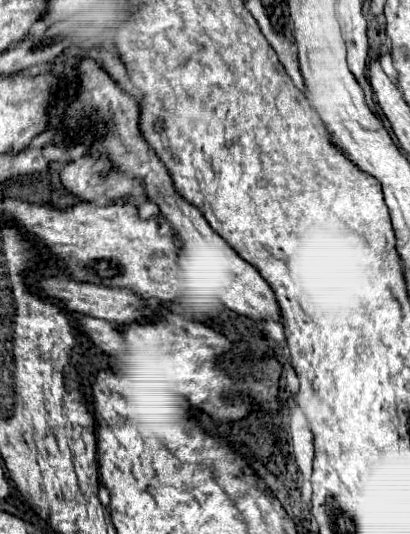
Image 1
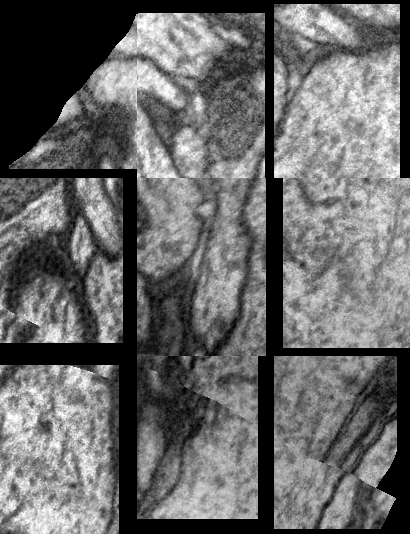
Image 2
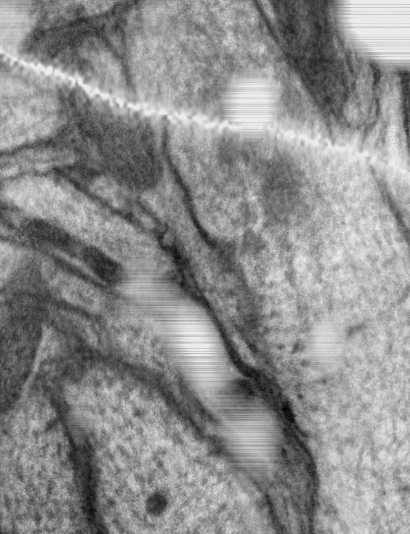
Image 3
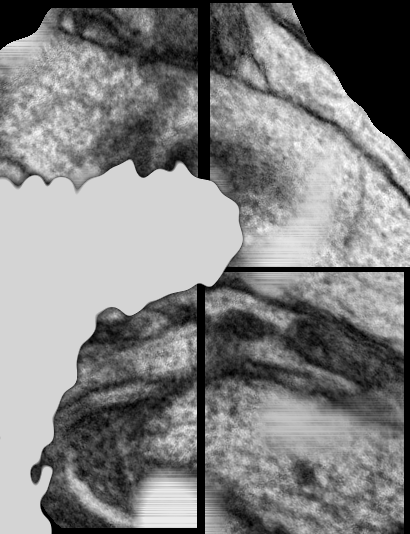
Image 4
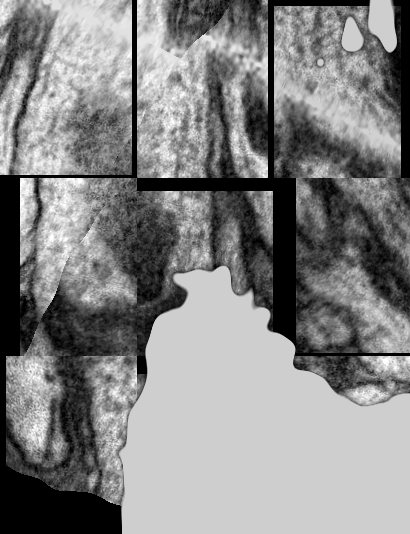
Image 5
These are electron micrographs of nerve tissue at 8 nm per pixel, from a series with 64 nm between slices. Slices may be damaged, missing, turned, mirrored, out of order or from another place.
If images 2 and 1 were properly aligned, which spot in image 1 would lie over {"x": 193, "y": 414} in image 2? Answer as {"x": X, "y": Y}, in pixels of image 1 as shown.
{"x": 283, "y": 373}

